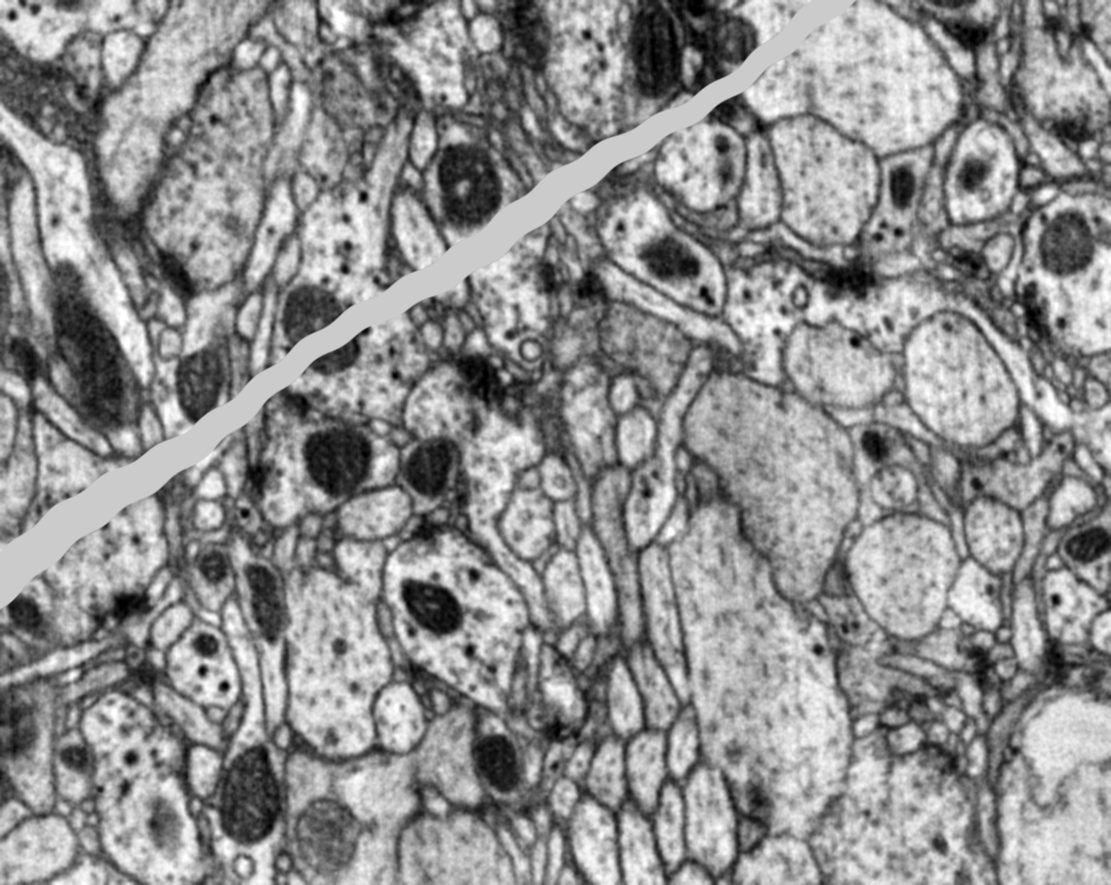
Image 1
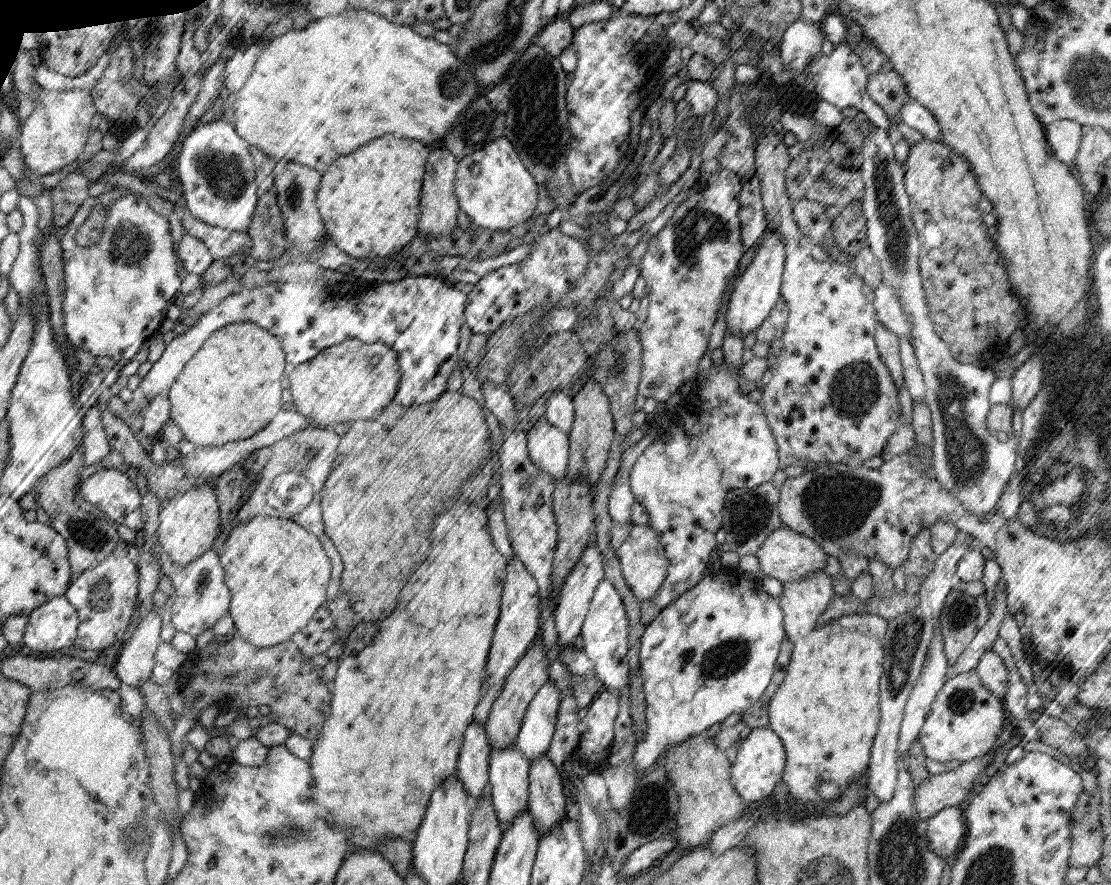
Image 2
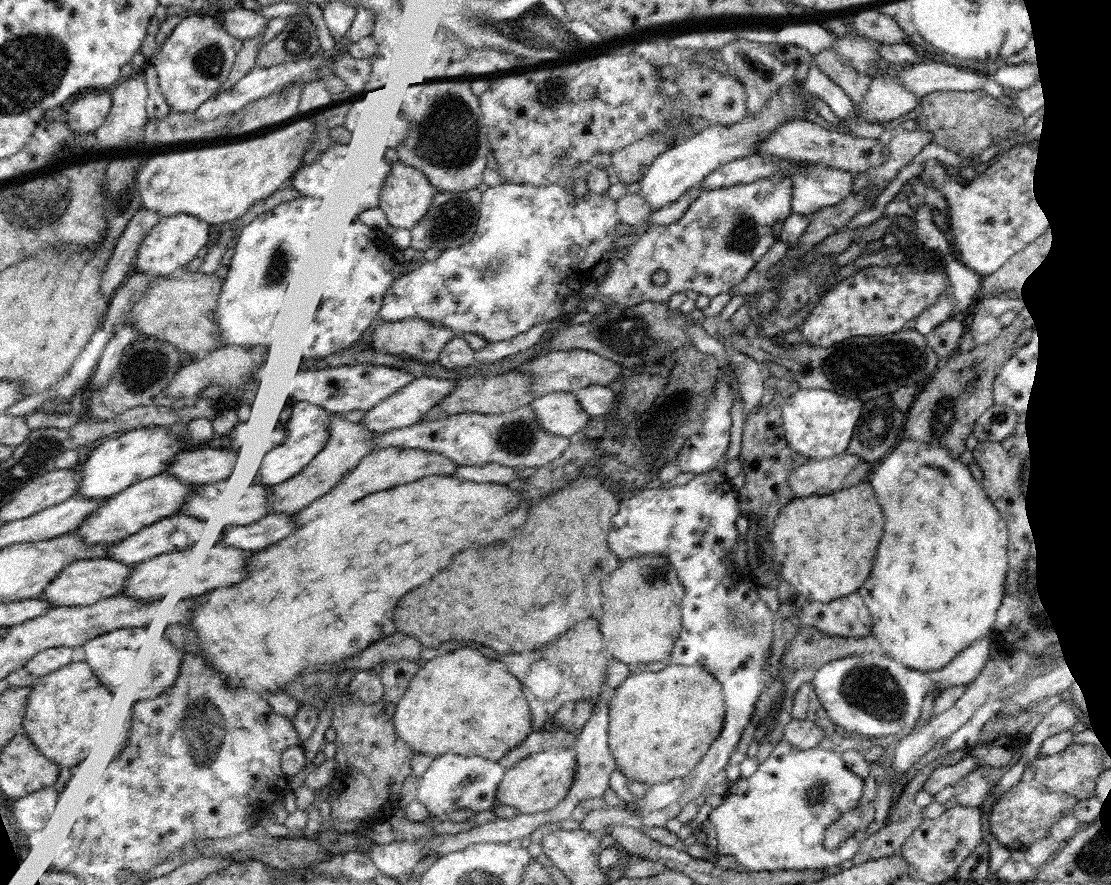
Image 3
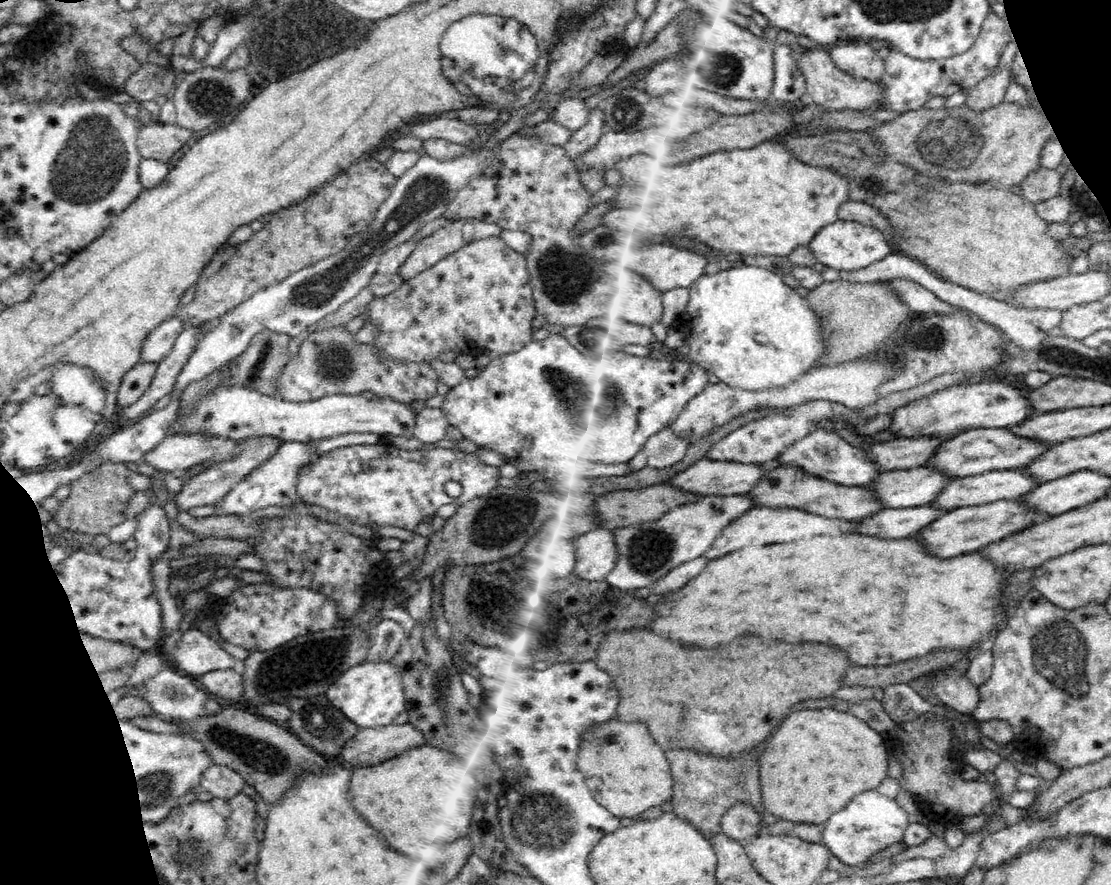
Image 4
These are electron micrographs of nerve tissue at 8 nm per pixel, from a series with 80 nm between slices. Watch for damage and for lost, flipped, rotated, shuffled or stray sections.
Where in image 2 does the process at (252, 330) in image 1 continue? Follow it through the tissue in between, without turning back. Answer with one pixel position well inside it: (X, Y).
(913, 382)

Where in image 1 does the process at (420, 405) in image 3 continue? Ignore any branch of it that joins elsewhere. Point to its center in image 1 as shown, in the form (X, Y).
(601, 607)

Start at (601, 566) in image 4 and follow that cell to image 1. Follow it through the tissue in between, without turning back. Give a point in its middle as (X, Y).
(634, 432)

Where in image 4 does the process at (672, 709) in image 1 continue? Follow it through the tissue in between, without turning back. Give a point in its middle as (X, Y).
(787, 487)

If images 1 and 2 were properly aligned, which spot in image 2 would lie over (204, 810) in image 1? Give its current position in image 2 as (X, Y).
(949, 870)

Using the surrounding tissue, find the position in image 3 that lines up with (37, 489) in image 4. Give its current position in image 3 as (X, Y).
(1018, 83)

